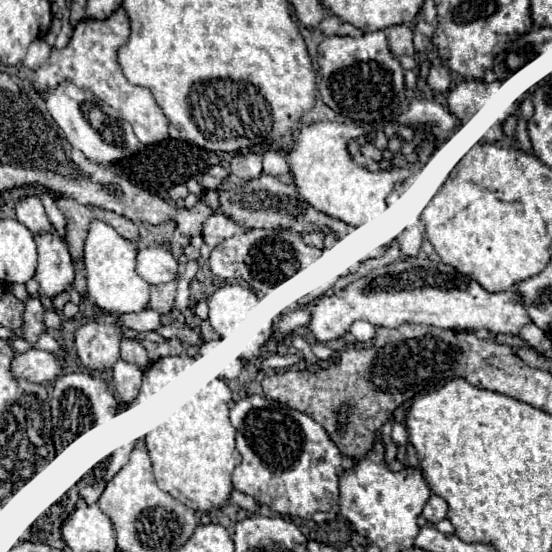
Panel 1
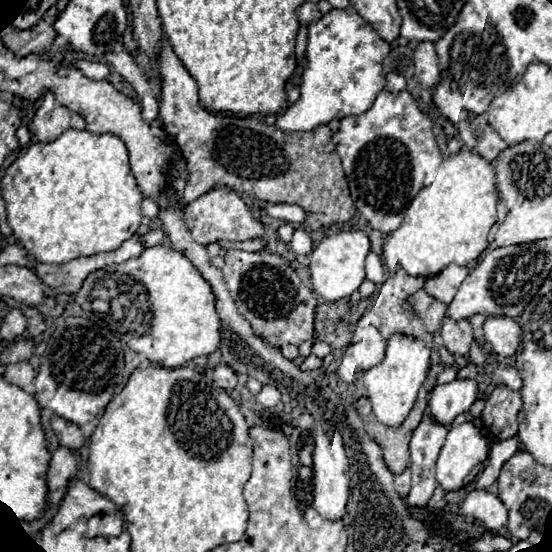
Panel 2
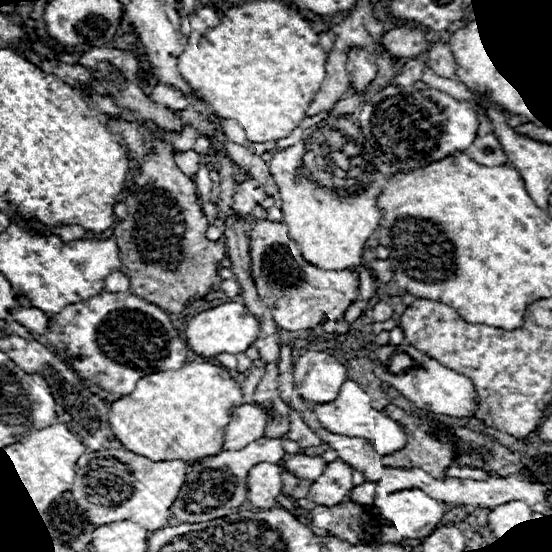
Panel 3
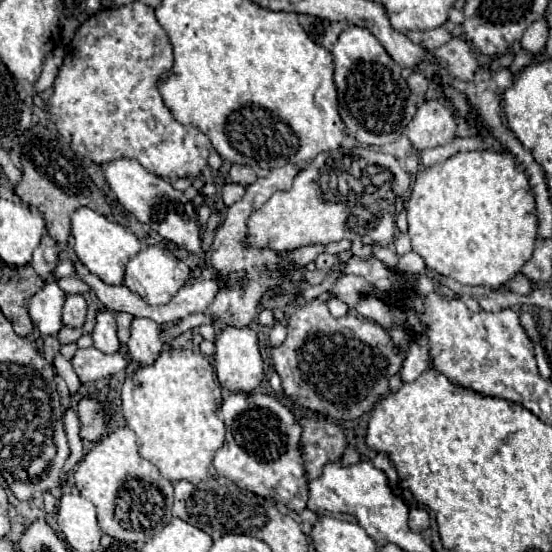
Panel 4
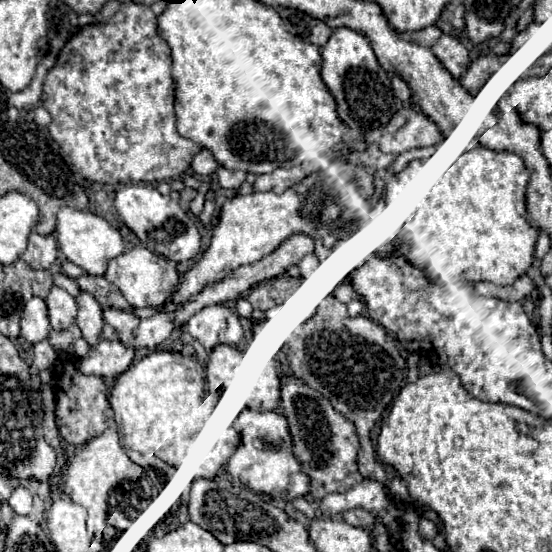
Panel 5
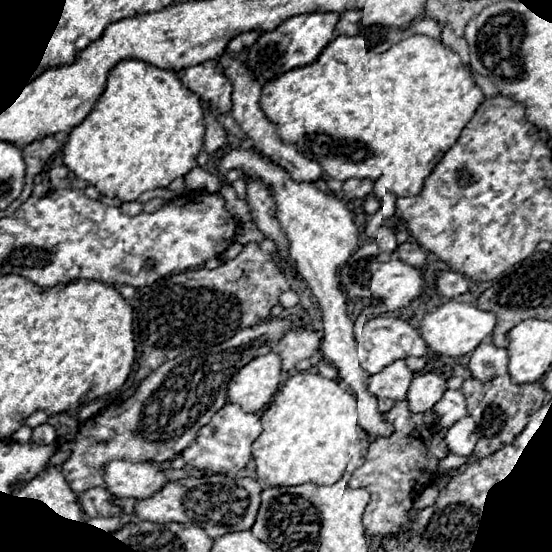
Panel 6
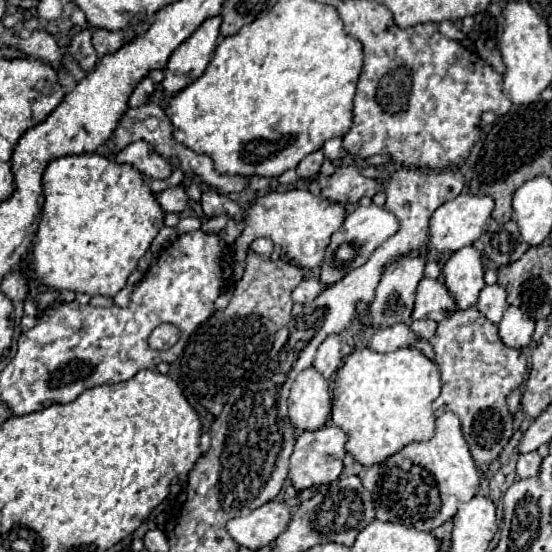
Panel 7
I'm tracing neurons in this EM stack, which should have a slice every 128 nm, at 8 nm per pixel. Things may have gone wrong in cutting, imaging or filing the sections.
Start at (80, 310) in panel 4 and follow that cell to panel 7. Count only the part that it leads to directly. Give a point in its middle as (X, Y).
(492, 302)

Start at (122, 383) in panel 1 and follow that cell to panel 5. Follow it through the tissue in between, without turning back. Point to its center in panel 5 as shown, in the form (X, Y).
(125, 322)

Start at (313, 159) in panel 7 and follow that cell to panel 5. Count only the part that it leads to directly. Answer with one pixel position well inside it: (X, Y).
(230, 179)

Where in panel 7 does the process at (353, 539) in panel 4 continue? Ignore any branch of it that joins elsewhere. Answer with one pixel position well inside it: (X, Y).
(258, 530)

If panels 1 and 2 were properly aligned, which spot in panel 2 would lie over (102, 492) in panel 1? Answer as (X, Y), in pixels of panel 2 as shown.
(551, 231)

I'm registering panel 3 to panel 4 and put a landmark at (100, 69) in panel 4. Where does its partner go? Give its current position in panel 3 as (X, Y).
(536, 368)

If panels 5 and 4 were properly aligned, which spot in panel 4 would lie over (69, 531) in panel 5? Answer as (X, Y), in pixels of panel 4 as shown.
(77, 525)

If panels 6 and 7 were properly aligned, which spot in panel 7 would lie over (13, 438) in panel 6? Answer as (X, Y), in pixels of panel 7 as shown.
(122, 550)

